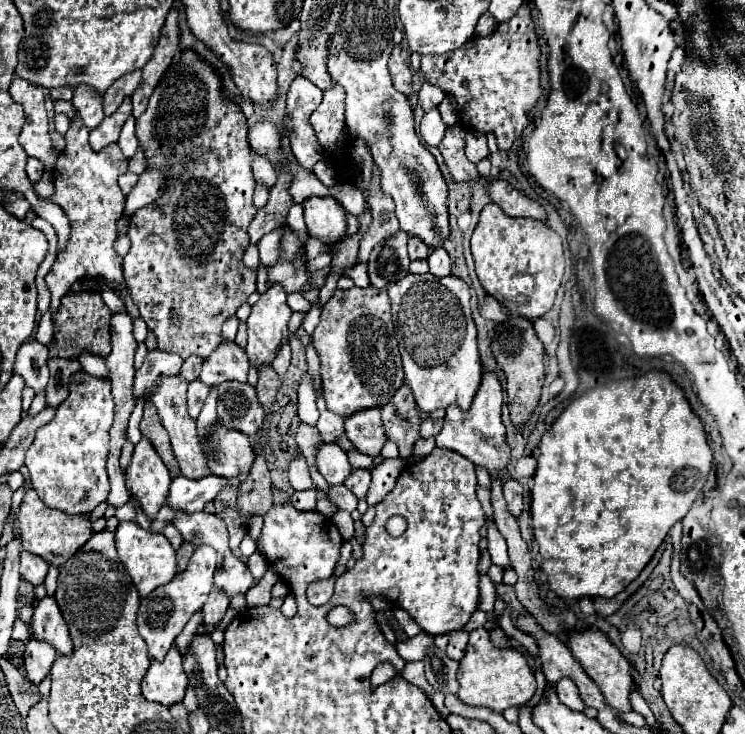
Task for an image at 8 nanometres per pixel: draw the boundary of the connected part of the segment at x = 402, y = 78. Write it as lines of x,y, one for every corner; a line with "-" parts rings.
399,44
393,46
391,58
389,58
389,74
391,74
393,84
399,92
403,92
403,94
413,92
413,88
411,88
411,70
401,56
401,46

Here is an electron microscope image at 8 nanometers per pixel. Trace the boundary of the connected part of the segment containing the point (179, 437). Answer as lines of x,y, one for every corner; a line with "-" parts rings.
177,374
175,378
163,376
159,380
159,386
155,386
153,394
149,396
149,402
153,402
155,408
159,410
161,424
167,428
167,432
171,436
171,446
173,446
173,452
175,452
175,458
179,462
179,468
181,468
183,476
187,476
187,478
201,478
201,476
207,476
211,472
207,468
207,460
205,460
205,456
201,452
201,446
199,446
195,420
187,414
187,400
185,400
187,384
189,382
181,374

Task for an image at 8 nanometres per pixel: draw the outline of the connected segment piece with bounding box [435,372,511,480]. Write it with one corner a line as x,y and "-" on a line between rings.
483,374
479,392
475,394
475,400
467,412
459,410
457,404
451,404
445,414
445,422
441,432
437,434
437,446
449,448
471,460
475,466
481,466
489,472
491,478
505,480
507,464
511,462
511,448
505,438
505,426
501,422
501,384
495,378
495,374

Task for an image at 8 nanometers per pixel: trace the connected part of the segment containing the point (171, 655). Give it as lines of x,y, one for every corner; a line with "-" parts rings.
177,646
167,652
163,662
153,662
147,668
147,676
141,682
143,696
147,700
159,702
163,706
171,706
173,702
181,702
187,690
187,676
181,666
181,652

